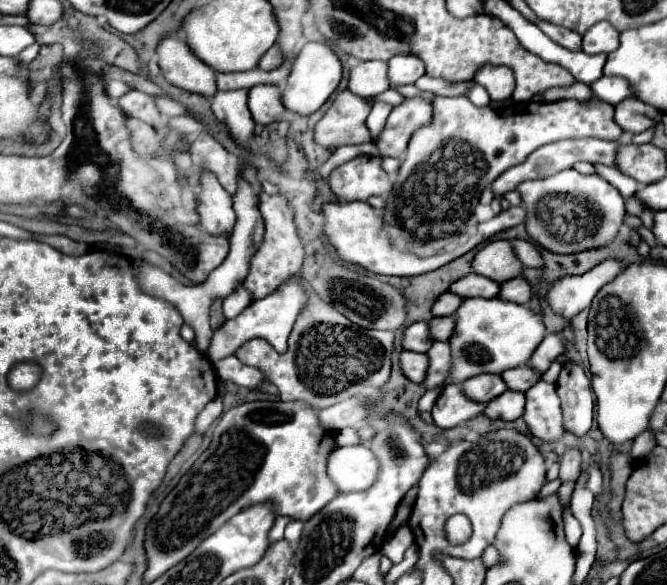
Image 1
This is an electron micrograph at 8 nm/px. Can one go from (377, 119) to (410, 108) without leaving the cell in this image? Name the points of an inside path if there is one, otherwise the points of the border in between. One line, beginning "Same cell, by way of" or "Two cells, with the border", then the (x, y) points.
Two cells, with the border (376, 142), (380, 132), (382, 132), (386, 125), (387, 117), (390, 115), (393, 107)

